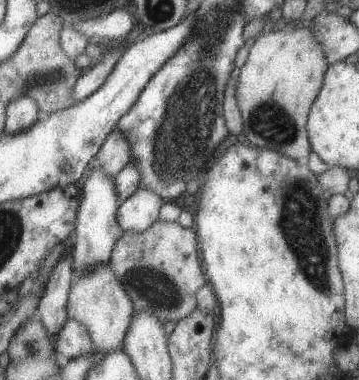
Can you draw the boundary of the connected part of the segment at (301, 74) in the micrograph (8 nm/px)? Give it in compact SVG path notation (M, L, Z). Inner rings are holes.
M309 24L288 25L256 37L254 43L247 49L246 61L239 67L234 88L234 99L243 121L244 137L252 143L252 146L278 152L281 156L304 165L307 165L311 151L307 138L306 116L322 87L323 77L328 67L322 48L309 29Z

